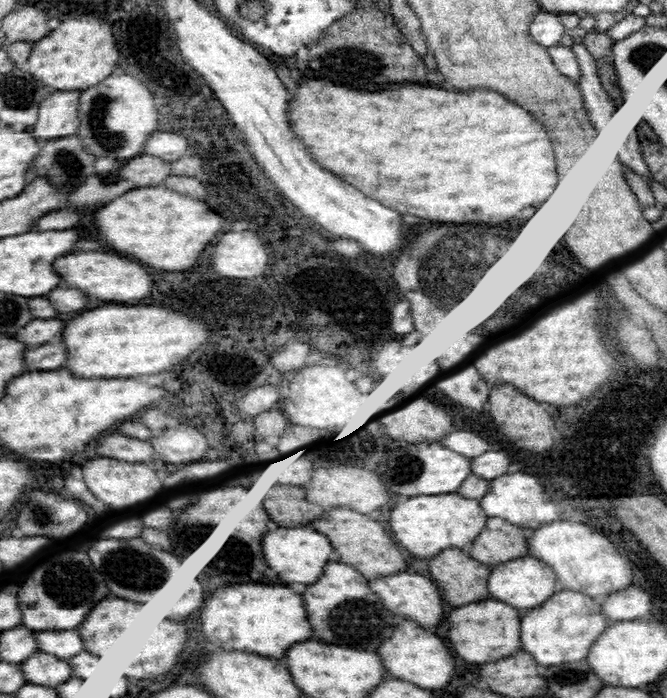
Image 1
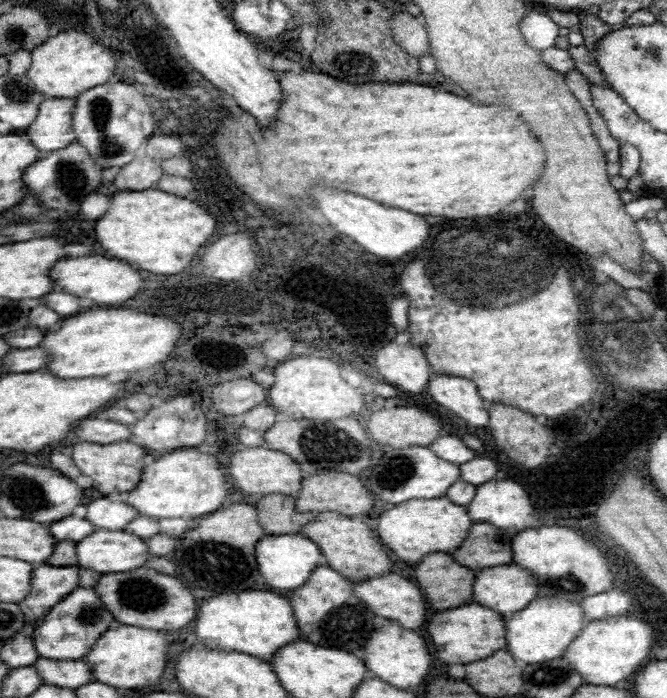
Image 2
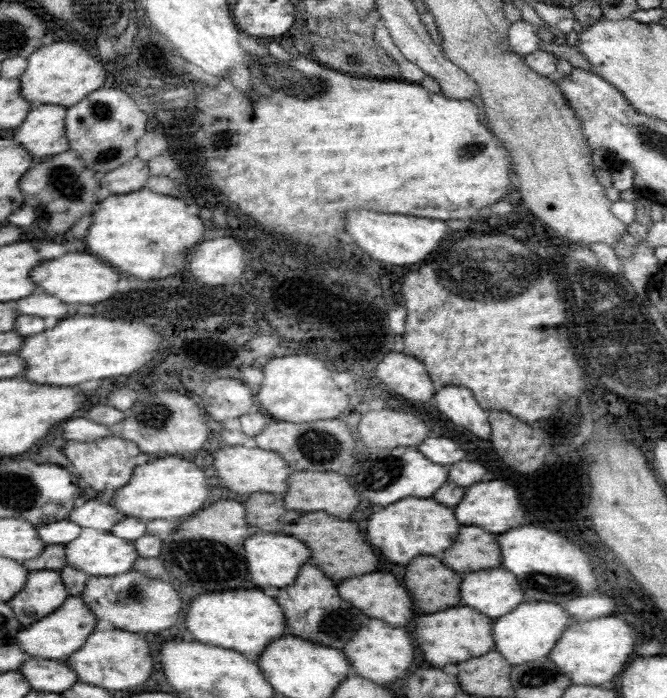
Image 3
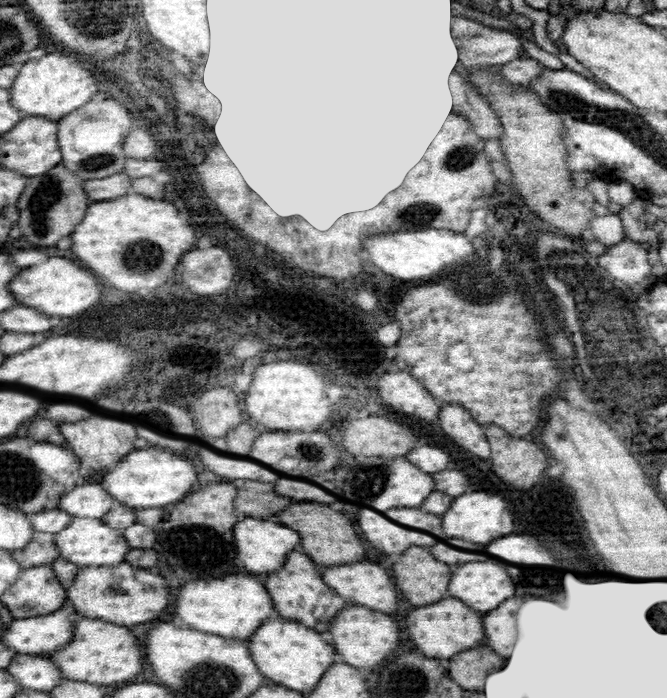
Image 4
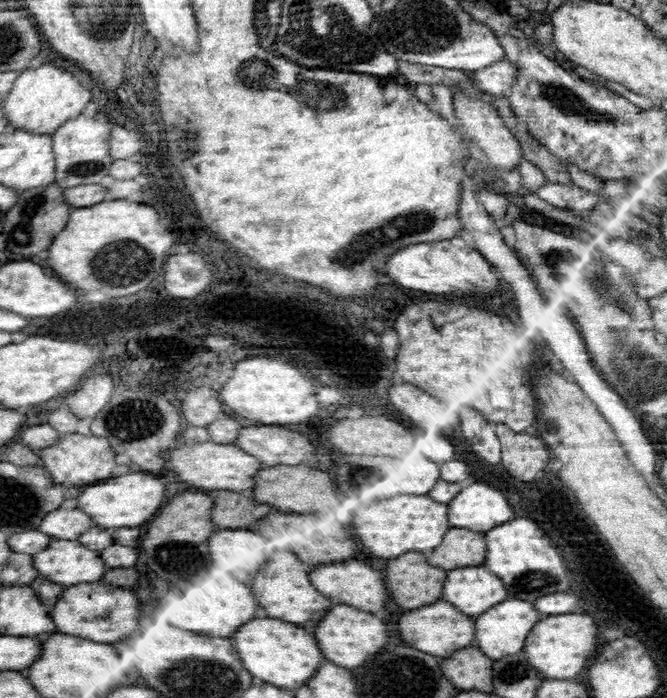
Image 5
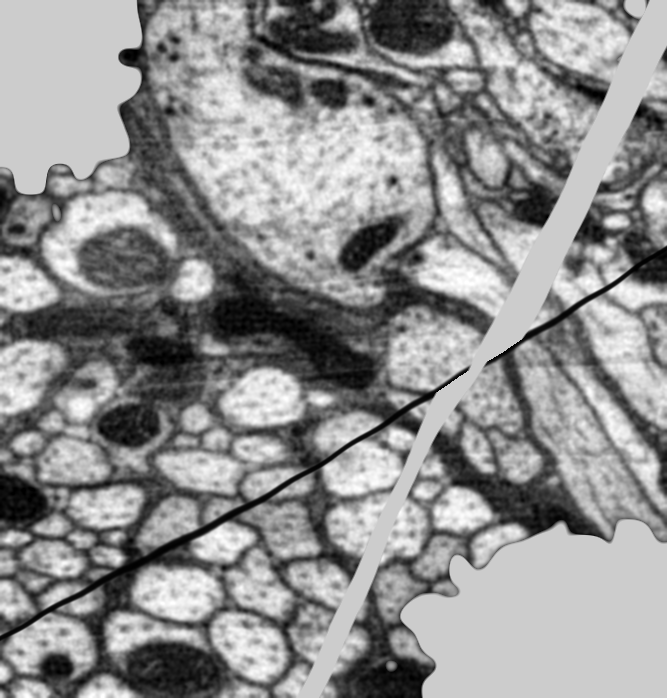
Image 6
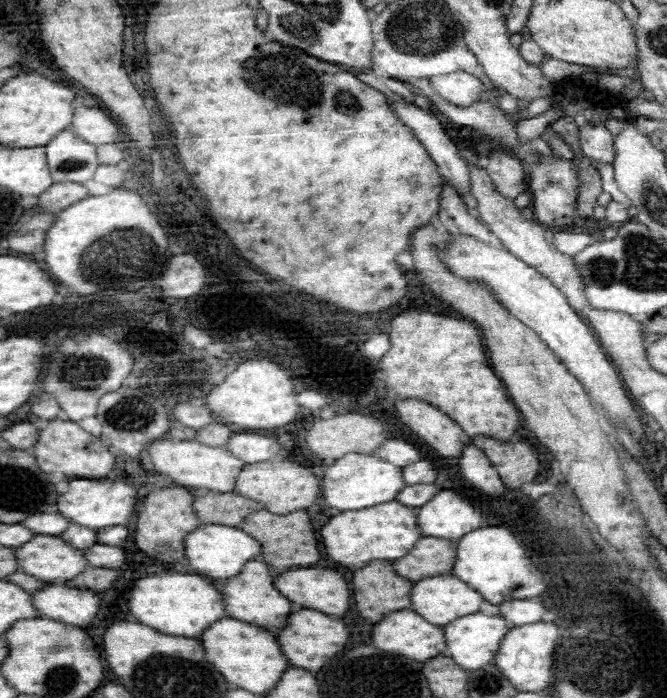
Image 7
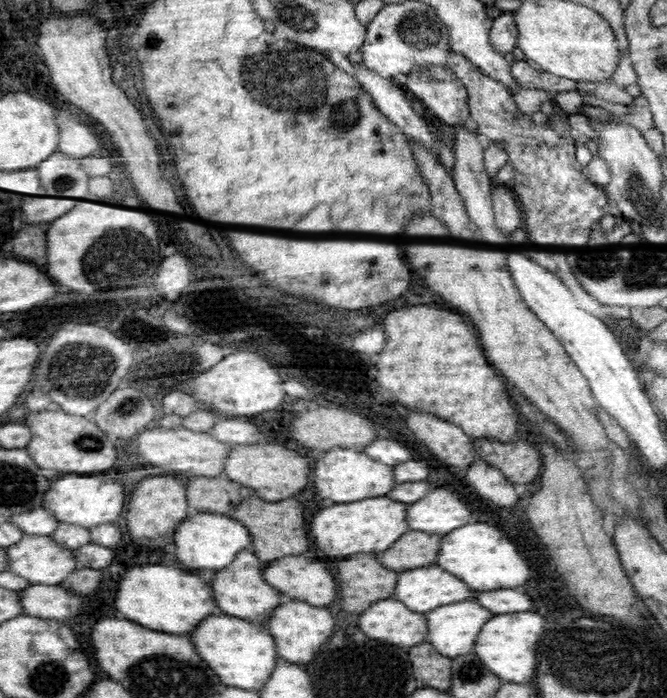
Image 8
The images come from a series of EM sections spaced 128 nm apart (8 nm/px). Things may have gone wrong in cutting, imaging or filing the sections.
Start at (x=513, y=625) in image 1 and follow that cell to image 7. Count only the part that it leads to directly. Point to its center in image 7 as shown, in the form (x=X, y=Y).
(x=417, y=639)

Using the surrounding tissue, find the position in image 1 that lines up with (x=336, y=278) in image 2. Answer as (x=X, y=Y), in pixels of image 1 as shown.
(x=335, y=284)

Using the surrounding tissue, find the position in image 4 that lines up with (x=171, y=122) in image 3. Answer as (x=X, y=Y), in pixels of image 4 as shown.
(x=170, y=127)

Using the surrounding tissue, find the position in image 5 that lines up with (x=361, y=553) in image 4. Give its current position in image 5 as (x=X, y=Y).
(x=367, y=556)

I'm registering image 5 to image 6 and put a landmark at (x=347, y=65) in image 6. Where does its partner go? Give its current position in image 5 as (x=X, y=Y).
(x=354, y=72)

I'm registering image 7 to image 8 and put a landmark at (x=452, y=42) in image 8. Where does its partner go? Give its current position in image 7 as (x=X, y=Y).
(x=455, y=39)

